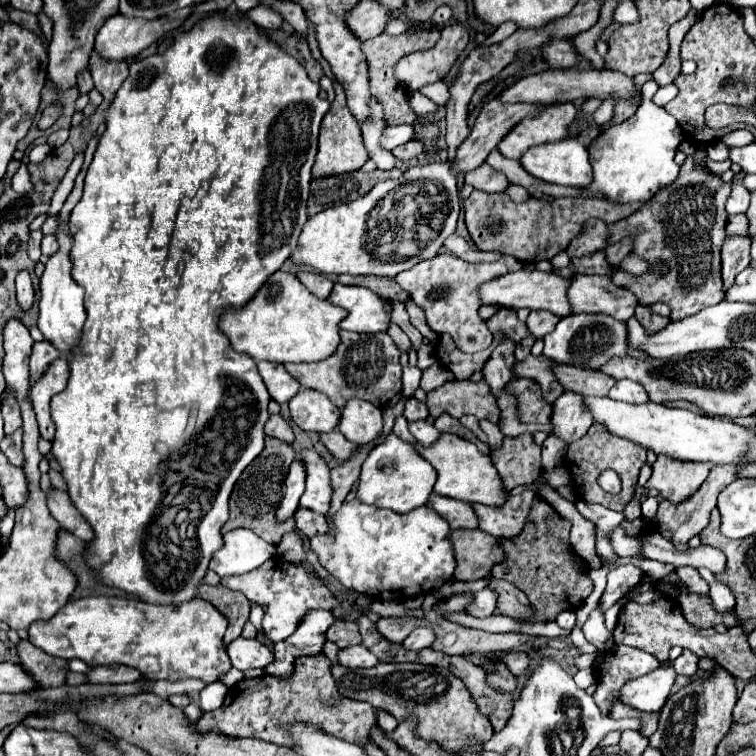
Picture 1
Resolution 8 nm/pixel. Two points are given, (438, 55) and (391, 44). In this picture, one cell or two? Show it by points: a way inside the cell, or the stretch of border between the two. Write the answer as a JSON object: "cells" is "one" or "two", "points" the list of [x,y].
{"cells":"two","points":[[409,94],[409,91],[403,88],[401,83],[394,77],[393,68],[402,57],[410,53],[432,49],[440,40],[441,31]]}

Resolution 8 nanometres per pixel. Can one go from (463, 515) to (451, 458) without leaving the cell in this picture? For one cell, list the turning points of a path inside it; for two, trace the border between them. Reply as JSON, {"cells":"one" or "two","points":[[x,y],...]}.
{"cells":"two","points":[[433,492],[437,493],[438,495],[443,495],[444,497],[453,497],[454,499],[459,499],[460,501],[465,501],[466,503],[472,504]]}

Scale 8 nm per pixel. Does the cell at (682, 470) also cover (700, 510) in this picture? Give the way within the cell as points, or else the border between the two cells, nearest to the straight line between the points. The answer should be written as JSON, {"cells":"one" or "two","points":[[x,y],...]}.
{"cells":"two","points":[[660,500],[670,501],[674,505],[683,504],[696,491],[700,490],[704,481],[708,478],[713,464]]}

